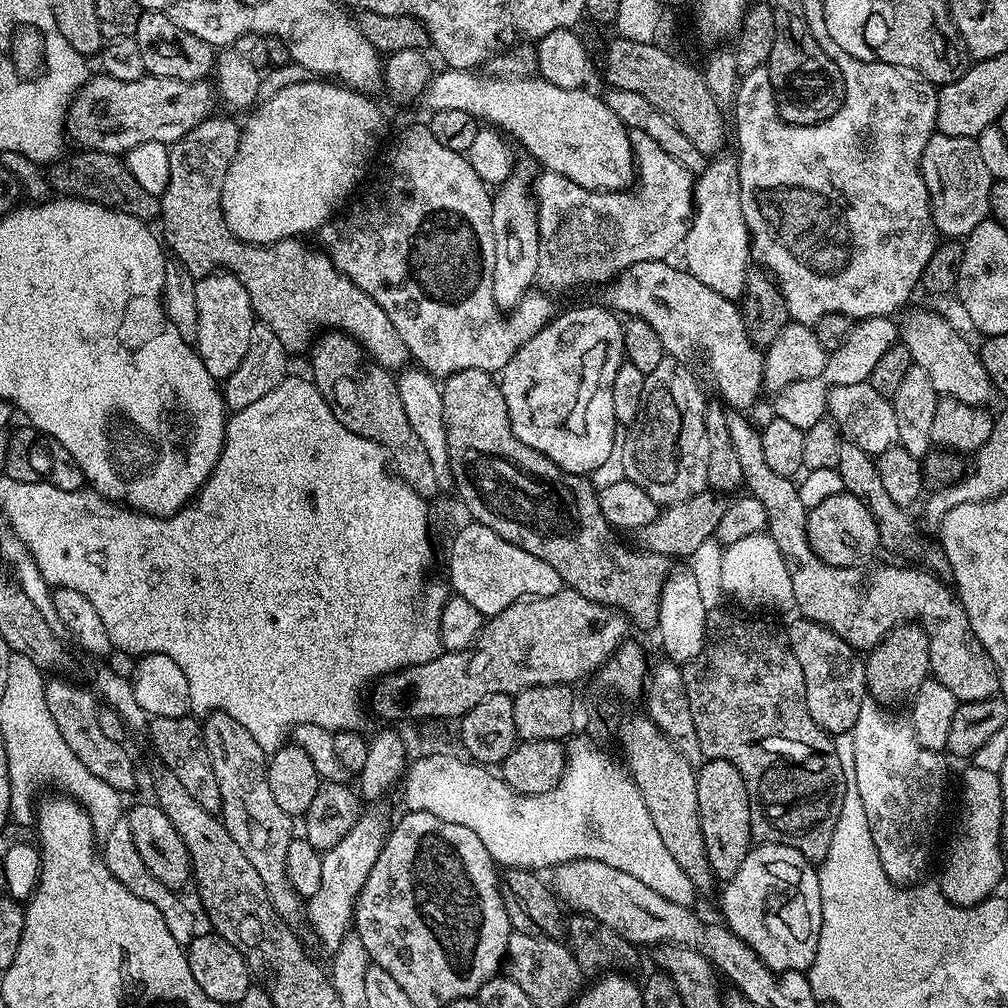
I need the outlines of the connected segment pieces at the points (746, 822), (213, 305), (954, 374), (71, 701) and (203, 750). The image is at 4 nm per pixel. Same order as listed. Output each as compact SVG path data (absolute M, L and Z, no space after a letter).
M705 759L696 773L696 785L698 814L704 844L708 848L708 861L712 864L713 873L726 882L734 874L738 874L738 866L742 866L746 854L754 844L746 782L742 782L742 774L730 762Z
M213 270L209 276L199 277L194 298L198 302L195 350L202 358L202 366L210 370L217 382L223 382L242 366L242 358L246 358L246 350L250 347L250 330L254 323L252 299L246 294L246 286L223 270Z
M912 312L905 318L904 324L902 320L902 343L906 350L910 350L913 365L930 374L930 382L934 382L941 397L967 404L991 405L994 397L992 379L990 374L986 374L986 366L982 366L979 351L971 348L952 329L950 321L943 320L936 312Z
M72 678L45 679L46 710L50 710L50 718L54 718L54 726L58 726L58 734L62 734L62 742L74 750L74 758L94 774L106 786L114 786L121 794L128 791L136 784L136 772L132 769L132 756L127 752L124 744L113 742L106 738L106 734L98 727L98 700L91 691L87 692L80 684L68 680Z
M192 714L179 716L178 718L153 716L148 725L146 736L152 739L152 748L156 751L157 758L160 759L157 761L163 767L168 768L170 774L174 774L174 778L178 778L178 782L182 782L182 787L196 799L198 806L202 806L202 810L206 810L207 812L219 813L221 806L224 805L222 802L222 790L218 790L218 778L214 776L210 754L207 753L207 746L204 741L204 729L201 721Z

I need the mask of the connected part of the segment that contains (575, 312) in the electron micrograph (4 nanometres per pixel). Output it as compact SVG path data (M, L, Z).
M607 307L601 308L572 308L549 320L547 326L538 330L534 338L530 338L510 358L510 362L502 369L498 376L498 383L502 390L502 398L506 398L506 410L510 418L510 426L514 434L526 446L538 450L546 458L550 458L559 468L567 472L573 472L579 476L590 474L610 455L610 450L618 444L618 425L614 418L614 374L618 374L618 366L625 363L624 358L624 330L621 321Z

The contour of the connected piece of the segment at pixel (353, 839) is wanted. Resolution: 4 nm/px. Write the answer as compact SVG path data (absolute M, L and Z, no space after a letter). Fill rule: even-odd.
M365 811L360 821L350 830L350 834L346 834L346 838L338 842L338 846L322 855L322 884L318 894L307 897L306 920L307 923L312 923L321 946L328 954L339 950L344 937L353 927L356 897L359 896L384 844L386 824L384 828L383 822L382 817L376 817L374 813Z

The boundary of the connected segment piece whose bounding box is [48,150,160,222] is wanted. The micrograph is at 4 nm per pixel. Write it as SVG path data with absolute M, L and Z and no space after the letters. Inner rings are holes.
M80 150L77 156L58 161L49 170L48 180L56 191L53 193L60 196L74 196L82 200L92 200L96 204L105 203L110 208L128 212L145 222L155 221L160 215L160 198L154 194L146 194L146 190L142 190L142 186L134 182L127 163L119 156Z

